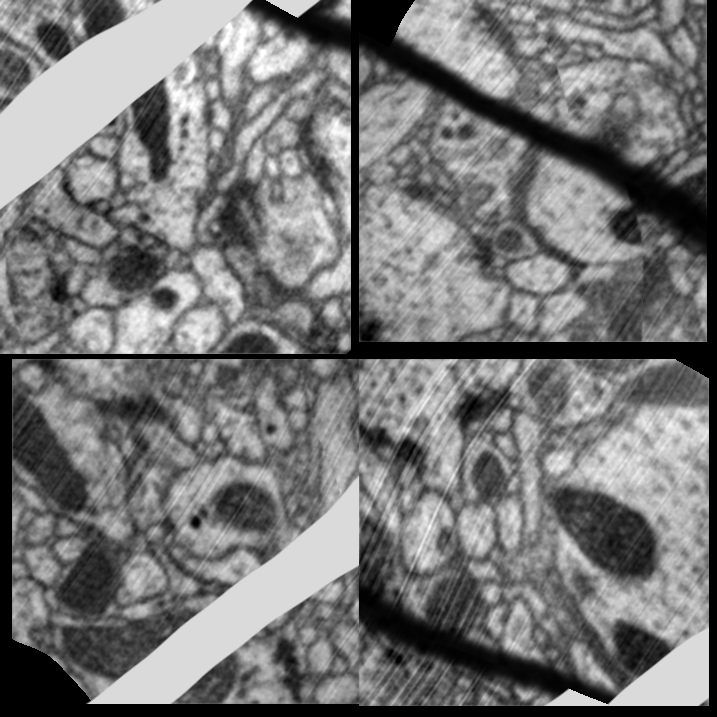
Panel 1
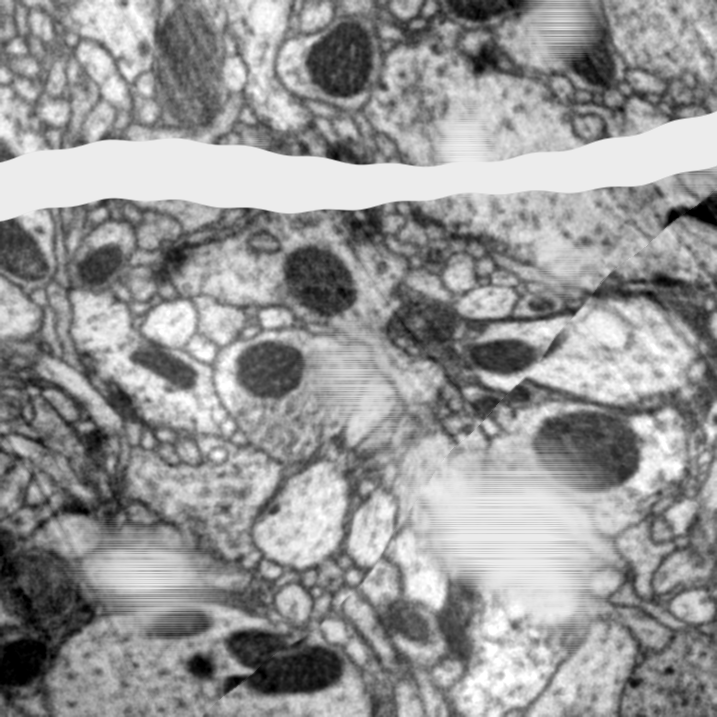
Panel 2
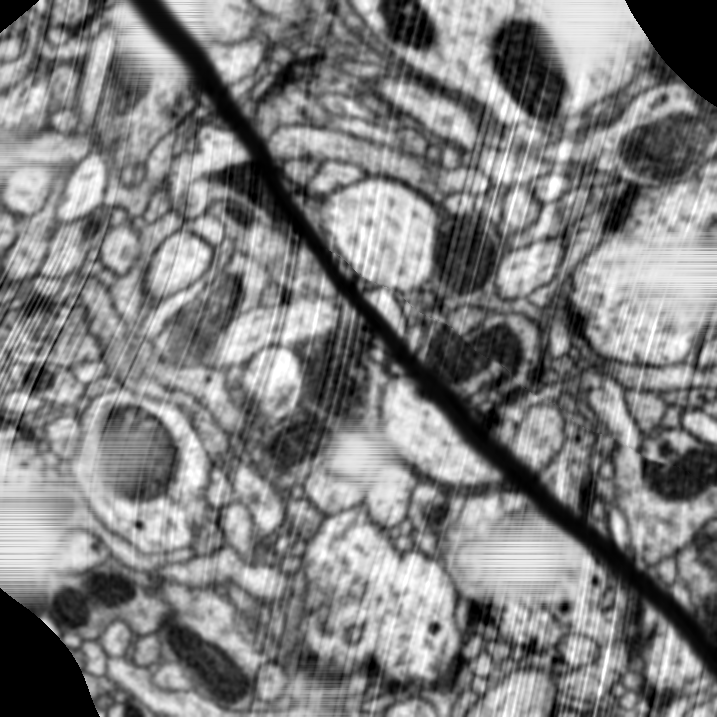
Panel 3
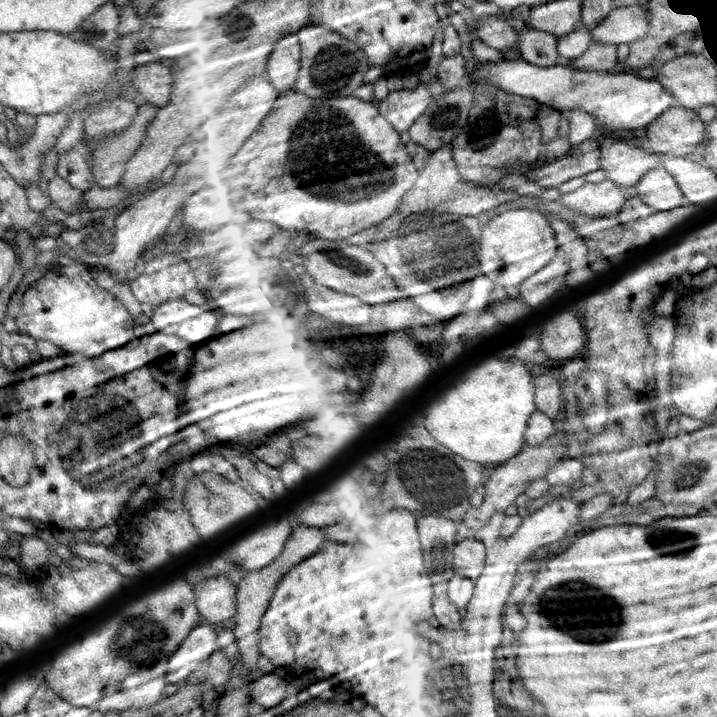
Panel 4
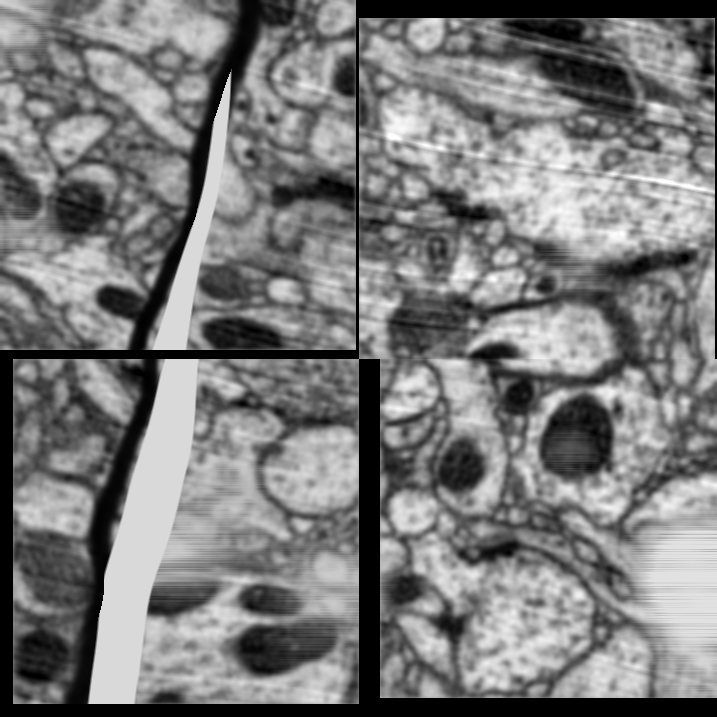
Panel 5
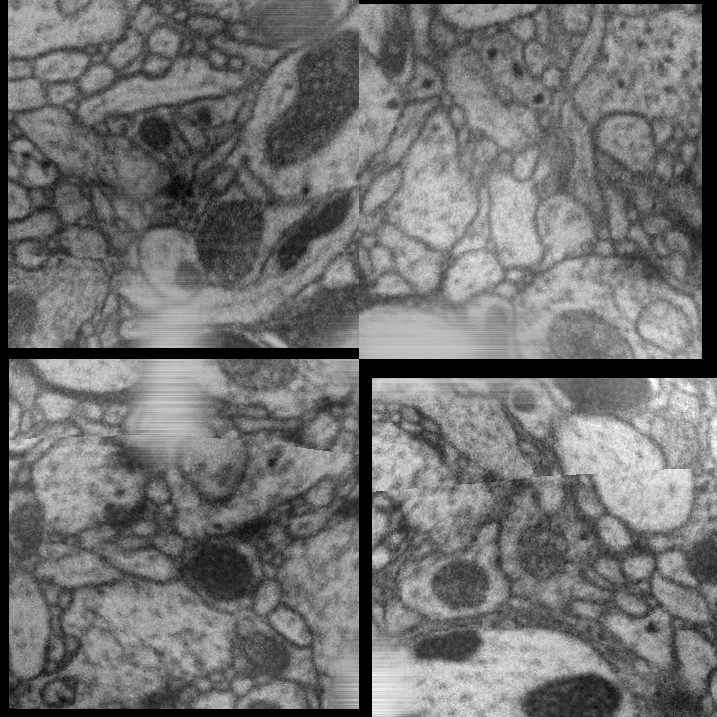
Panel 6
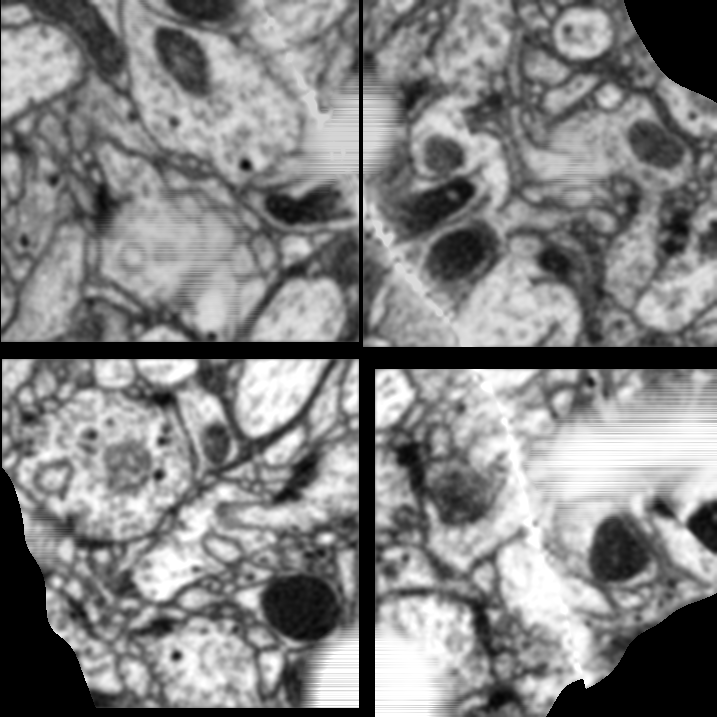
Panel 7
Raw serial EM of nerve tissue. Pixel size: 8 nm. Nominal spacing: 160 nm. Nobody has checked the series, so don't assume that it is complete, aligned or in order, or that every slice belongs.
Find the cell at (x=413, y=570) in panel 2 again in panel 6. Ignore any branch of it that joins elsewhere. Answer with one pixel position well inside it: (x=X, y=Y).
(x=137, y=636)

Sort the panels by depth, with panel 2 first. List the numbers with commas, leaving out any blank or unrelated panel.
2, 5, 1, 3, 4, 6, 7

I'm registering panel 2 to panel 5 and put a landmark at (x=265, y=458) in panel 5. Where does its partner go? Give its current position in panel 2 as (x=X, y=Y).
(x=250, y=504)

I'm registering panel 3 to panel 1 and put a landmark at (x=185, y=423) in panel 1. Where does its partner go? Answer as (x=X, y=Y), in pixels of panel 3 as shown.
(x=232, y=522)

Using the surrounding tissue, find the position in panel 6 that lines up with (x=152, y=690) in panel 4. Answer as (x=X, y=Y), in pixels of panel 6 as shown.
(x=333, y=644)

